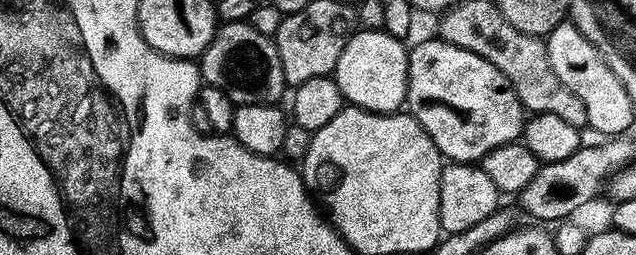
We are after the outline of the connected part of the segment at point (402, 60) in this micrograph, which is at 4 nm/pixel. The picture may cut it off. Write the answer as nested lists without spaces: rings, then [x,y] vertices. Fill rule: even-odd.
[[[380,29],[357,31],[350,36],[343,47],[343,55],[339,55],[339,63],[335,70],[335,80],[342,98],[348,104],[359,109],[369,109],[372,113],[395,113],[405,105],[407,91],[407,71],[409,70],[409,49],[400,37],[392,37],[390,33]]]

